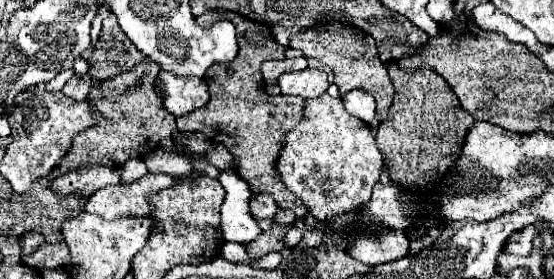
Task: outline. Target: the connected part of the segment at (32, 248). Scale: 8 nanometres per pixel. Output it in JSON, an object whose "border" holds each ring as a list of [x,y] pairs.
{"border":[[[30,230],[30,232],[26,232],[26,234],[22,234],[20,236],[20,246],[22,246],[22,254],[34,254],[42,244],[44,244],[46,240],[44,240],[44,236],[42,234],[38,234],[38,232],[34,232],[34,230]]]}

